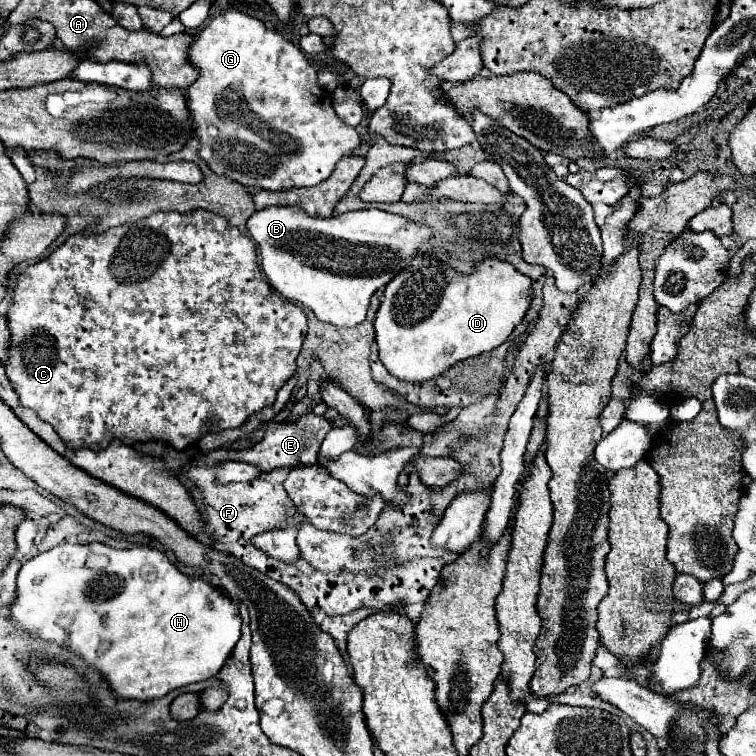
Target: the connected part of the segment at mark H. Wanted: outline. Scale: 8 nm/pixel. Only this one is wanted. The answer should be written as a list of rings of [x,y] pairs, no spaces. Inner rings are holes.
[[[94,542],[94,544],[60,544],[60,546],[56,546],[48,552],[42,552],[40,556],[24,562],[18,576],[16,576],[16,598],[10,604],[10,618],[12,618],[14,630],[30,632],[30,634],[34,634],[36,638],[40,638],[44,642],[56,642],[56,644],[64,646],[66,650],[74,652],[76,656],[84,658],[84,662],[88,666],[92,666],[94,670],[98,670],[102,674],[102,678],[110,684],[110,688],[116,692],[118,698],[142,700],[142,702],[162,698],[168,692],[172,692],[176,688],[182,688],[186,684],[216,678],[218,672],[222,670],[224,662],[232,654],[232,648],[240,640],[238,606],[228,596],[224,596],[220,590],[216,590],[208,582],[204,582],[202,578],[188,578],[166,558],[166,554],[162,554],[154,548],[148,548],[148,546],[134,546],[130,550],[114,550],[106,544]],[[88,562],[94,562],[94,566],[90,568]]]

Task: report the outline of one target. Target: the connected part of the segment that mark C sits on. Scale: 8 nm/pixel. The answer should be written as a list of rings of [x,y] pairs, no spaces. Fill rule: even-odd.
[[[192,210],[188,214],[180,214],[180,212],[154,212],[152,216],[148,218],[142,218],[138,220],[136,224],[122,224],[122,226],[114,226],[114,228],[108,228],[104,232],[96,232],[96,226],[98,222],[90,224],[90,236],[86,234],[74,234],[70,236],[62,246],[58,246],[48,258],[36,262],[36,264],[30,264],[16,280],[16,286],[12,290],[12,306],[8,310],[8,330],[10,330],[10,348],[8,348],[8,358],[4,364],[4,370],[6,370],[6,376],[14,388],[14,392],[18,394],[18,400],[20,400],[20,406],[24,408],[30,408],[38,414],[40,420],[48,422],[56,432],[58,436],[68,444],[68,448],[72,450],[78,450],[78,448],[90,448],[94,452],[100,452],[104,450],[104,446],[108,446],[112,440],[120,440],[128,446],[136,444],[136,442],[166,442],[170,444],[174,450],[186,450],[190,446],[196,446],[198,440],[208,434],[208,432],[222,432],[222,430],[228,430],[228,428],[238,428],[242,426],[254,412],[262,410],[264,406],[272,406],[274,400],[276,400],[276,394],[278,390],[288,382],[288,378],[296,372],[296,358],[302,350],[302,342],[304,342],[304,336],[306,336],[306,314],[302,312],[302,308],[294,302],[288,302],[286,298],[278,296],[270,286],[268,282],[262,278],[262,272],[260,272],[260,266],[258,266],[258,260],[256,260],[256,246],[254,242],[244,236],[238,228],[230,228],[226,218],[220,218],[218,214],[208,214],[206,210]]]

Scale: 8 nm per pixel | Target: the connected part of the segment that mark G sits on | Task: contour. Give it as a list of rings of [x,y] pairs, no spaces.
[[[238,10],[222,12],[194,34],[188,56],[192,66],[200,68],[200,78],[186,90],[196,136],[202,142],[198,154],[216,174],[228,176],[246,188],[272,192],[308,188],[324,182],[338,160],[350,156],[360,146],[358,132],[340,122],[332,110],[332,100],[318,86],[318,70],[312,60],[288,38],[276,30],[268,30],[258,18]]]

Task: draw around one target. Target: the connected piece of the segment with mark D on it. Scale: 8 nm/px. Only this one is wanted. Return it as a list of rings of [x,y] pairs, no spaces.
[[[484,258],[470,276],[462,276],[448,266],[420,266],[414,270],[412,268],[402,270],[386,286],[374,322],[380,362],[392,376],[400,380],[406,382],[432,380],[460,360],[498,348],[522,322],[524,314],[530,308],[530,300],[532,300],[530,278],[514,270],[512,264],[496,258]]]

